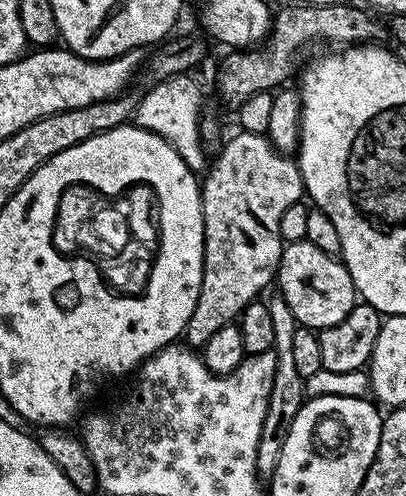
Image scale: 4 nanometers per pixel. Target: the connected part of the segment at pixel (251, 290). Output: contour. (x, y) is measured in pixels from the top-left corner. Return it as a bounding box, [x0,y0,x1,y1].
[186,130,305,349]

